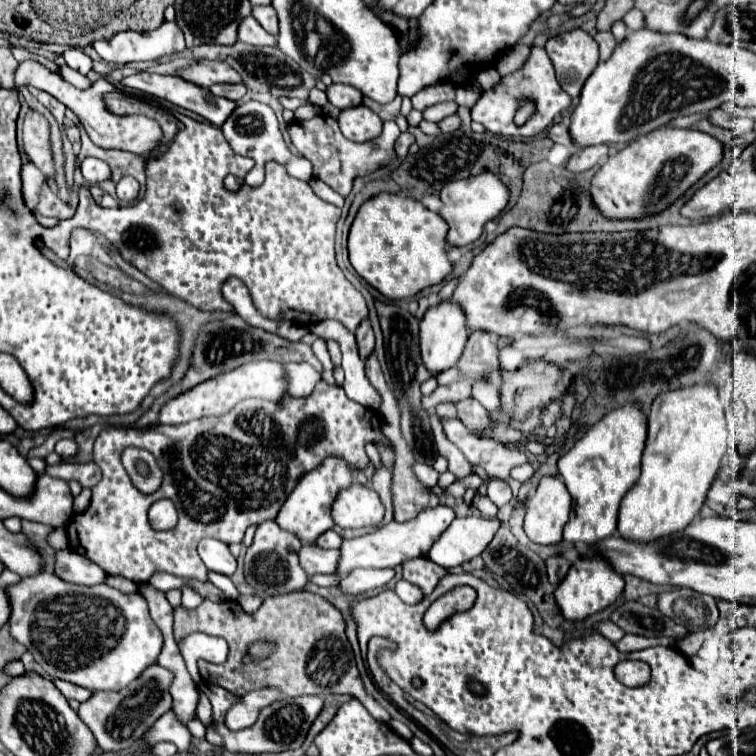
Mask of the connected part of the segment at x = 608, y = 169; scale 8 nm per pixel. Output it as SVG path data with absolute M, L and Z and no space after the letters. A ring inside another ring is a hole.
M660 127L658 131L632 141L616 155L610 155L592 177L590 197L598 213L606 219L652 217L680 199L704 173L716 167L722 157L722 143L708 133Z

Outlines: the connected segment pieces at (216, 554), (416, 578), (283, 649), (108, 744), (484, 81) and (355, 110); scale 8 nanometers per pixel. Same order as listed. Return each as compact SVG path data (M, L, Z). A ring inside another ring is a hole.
M202 539L198 543L198 555L210 571L232 575L236 571L236 557L230 553L228 545L218 539Z
M412 559L408 563L402 565L404 569L404 579L418 585L422 589L424 595L432 593L434 587L438 585L438 581L444 577L444 573L448 573L444 567L436 565L430 559Z
M300 591L300 593L292 593L292 595L270 597L252 615L244 613L242 607L236 601L222 601L220 605L212 603L212 601L204 601L194 611L186 611L182 607L176 607L174 609L174 639L180 641L182 637L190 635L192 631L206 633L206 635L212 635L212 637L222 637L222 639L228 641L230 653L228 653L226 663L214 665L214 663L208 663L208 661L200 661L198 667L202 671L202 677L208 675L208 681L212 685L220 685L226 691L230 691L232 695L236 695L236 697L242 697L248 691L256 691L256 689L264 689L264 687L274 687L284 697L298 697L298 695L344 695L346 693L346 695L356 697L370 711L370 715L376 717L378 721L382 721L382 723L390 721L388 711L372 695L366 693L366 689L364 689L364 685L360 681L360 673L356 669L356 661L354 661L352 649L350 649L350 643L348 643L348 639L344 635L344 621L342 621L340 611L334 605L330 605L326 599L322 599L320 595L312 595L312 593ZM256 641L274 643L276 645L274 655L264 657L260 661L254 661L254 663L250 663L250 667L242 665L242 657L248 655L248 647L252 643L256 643Z
M150 665L142 675L130 683L126 689L110 691L110 693L94 693L88 701L84 701L78 709L78 717L86 723L86 727L94 733L100 749L104 753L120 753L138 741L152 723L164 715L172 707L172 697L168 693L168 687L172 683L172 673L164 667Z
M484 67L480 71L476 71L476 77L474 77L474 83L486 91L486 89L492 89L496 85L496 81L500 81L500 73L496 71L496 67Z
M364 105L344 109L338 117L338 123L340 123L344 137L354 143L372 141L382 131L382 119L372 109L364 107Z

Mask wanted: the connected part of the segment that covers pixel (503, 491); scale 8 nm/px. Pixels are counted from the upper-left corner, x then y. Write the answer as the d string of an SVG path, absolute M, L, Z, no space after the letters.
M490 481L488 483L488 497L494 505L502 507L504 503L508 503L512 499L512 491L510 485L506 481Z

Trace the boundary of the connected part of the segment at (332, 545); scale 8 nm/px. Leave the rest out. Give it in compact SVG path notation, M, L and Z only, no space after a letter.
M326 531L322 533L318 539L316 539L316 545L322 547L322 549L340 549L342 545L342 537L336 533L336 531Z

